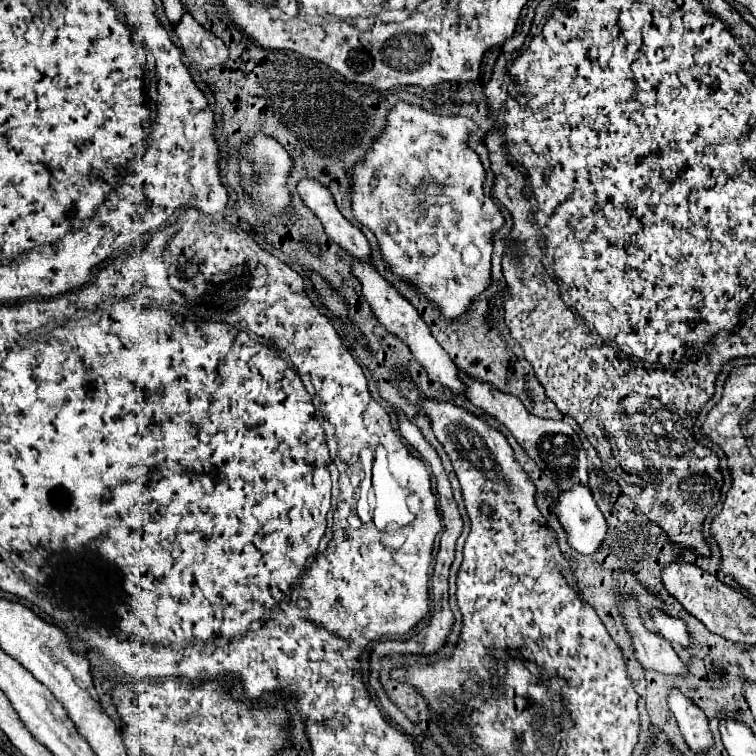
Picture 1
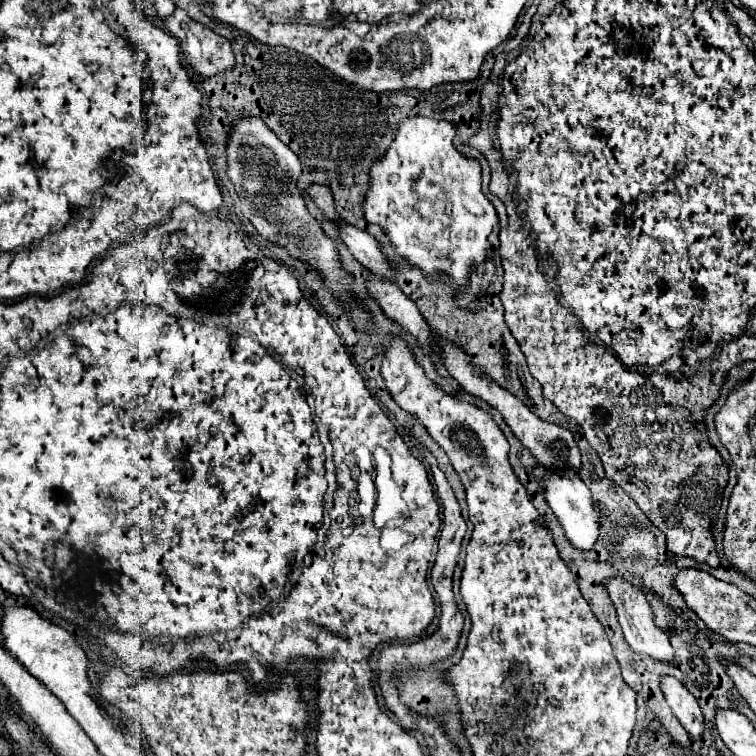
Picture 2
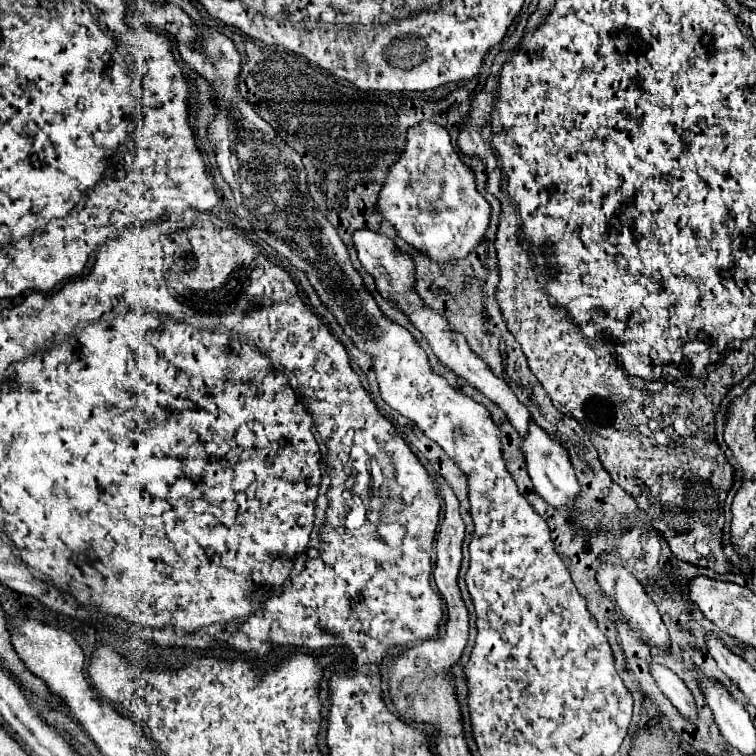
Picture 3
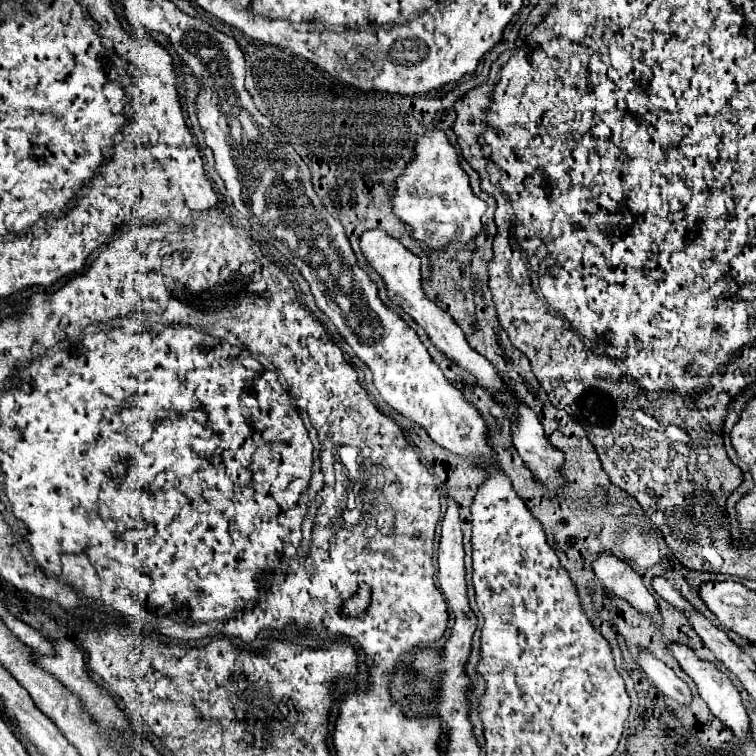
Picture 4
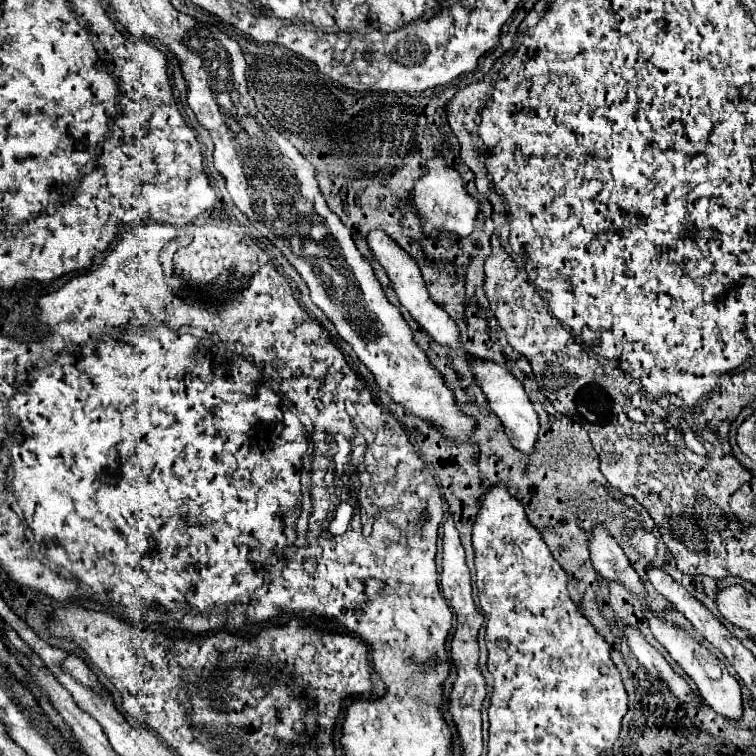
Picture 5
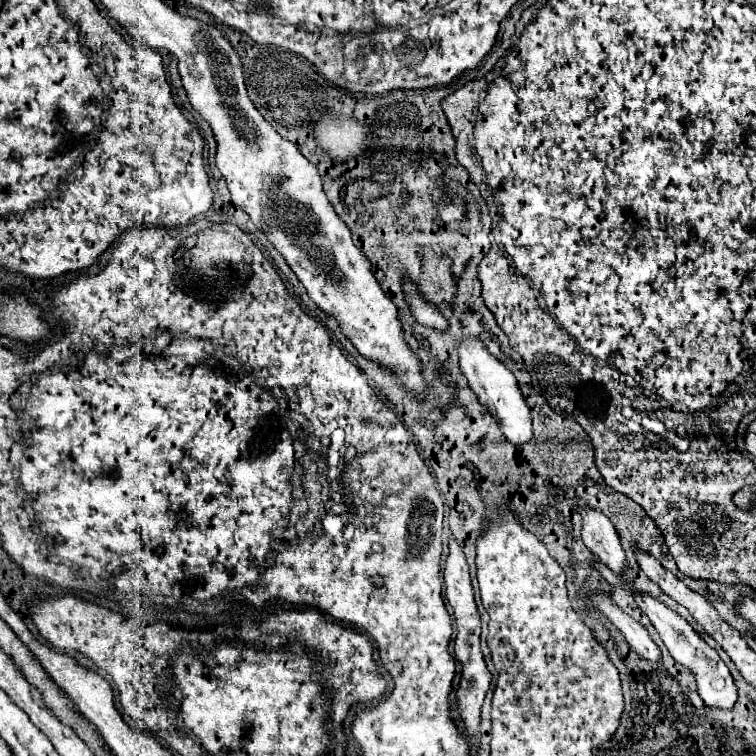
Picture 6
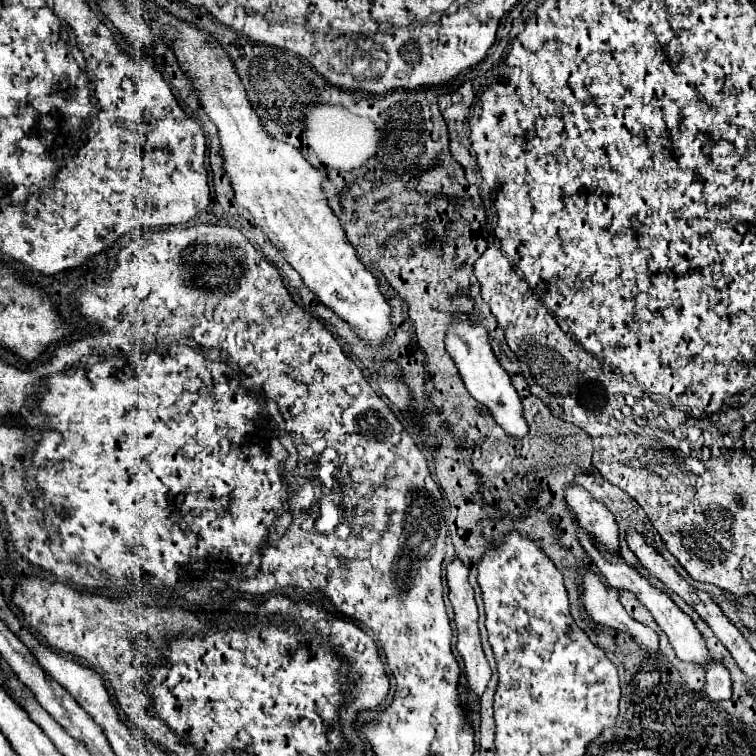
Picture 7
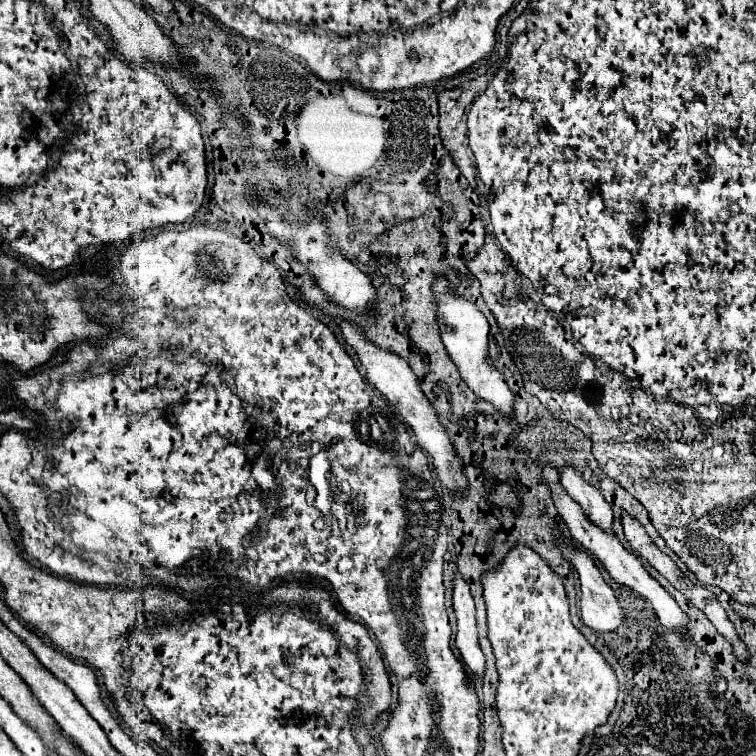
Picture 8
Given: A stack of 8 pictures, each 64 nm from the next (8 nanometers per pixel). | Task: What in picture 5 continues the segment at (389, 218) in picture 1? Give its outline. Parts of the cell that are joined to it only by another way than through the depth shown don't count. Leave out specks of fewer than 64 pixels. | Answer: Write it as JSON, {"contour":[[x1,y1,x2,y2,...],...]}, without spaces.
{"contour":[[438,154,438,158,434,158,434,160,428,162,428,166,426,166,426,170,424,170,424,176,416,182,416,188,412,190,412,206,414,206,416,210,420,210,422,228,424,228,424,234,426,234,428,238,438,236,440,232,454,232,454,234,458,234,458,236,468,236,468,234,474,230,476,214,478,214,478,210,480,210,478,200,472,198,472,196,464,190,464,184,462,184,460,174,458,174,456,170,448,168,448,166,444,164,444,160,440,158,440,154]]}

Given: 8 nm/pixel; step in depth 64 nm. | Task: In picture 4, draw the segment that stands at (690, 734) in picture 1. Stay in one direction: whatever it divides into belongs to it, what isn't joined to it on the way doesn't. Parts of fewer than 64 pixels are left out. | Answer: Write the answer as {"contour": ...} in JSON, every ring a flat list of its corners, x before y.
{"contour":[[642,650,638,656,640,668,646,672,646,676,670,698,674,698,678,704,690,704,692,694,688,684,674,674,672,668,668,668,662,660,652,656,648,650]]}

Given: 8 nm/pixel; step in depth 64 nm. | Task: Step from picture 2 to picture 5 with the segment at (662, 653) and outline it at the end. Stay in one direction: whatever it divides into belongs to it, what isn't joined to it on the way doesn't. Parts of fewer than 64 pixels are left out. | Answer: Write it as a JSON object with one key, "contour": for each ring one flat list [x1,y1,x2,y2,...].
{"contour":[[596,524,592,528,588,548,592,564,600,576,606,580,620,580,634,594,644,592,644,584,640,582,636,570,630,566,624,550,602,524]]}

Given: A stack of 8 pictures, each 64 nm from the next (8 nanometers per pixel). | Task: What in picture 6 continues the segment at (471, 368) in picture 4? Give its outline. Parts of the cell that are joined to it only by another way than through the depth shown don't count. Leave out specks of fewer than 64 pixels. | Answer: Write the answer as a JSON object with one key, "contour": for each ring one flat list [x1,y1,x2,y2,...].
{"contour":[[404,282,404,294,406,294,406,302,408,302,410,308,412,308,414,318,416,318,420,324,424,324,424,326,428,326,428,328,436,328,436,330,440,330,440,332,448,328,446,318,444,318,430,302,424,300,424,296,418,292,418,288,416,288,414,282]]}

